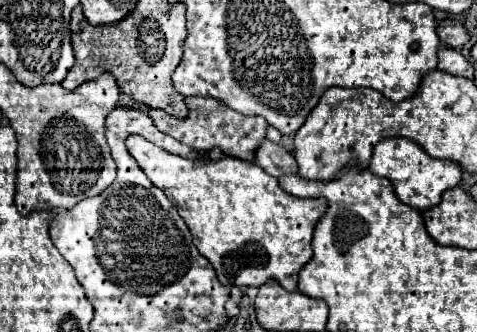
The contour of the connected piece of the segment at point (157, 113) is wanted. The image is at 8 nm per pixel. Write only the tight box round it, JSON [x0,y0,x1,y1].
[147,96,267,162]

